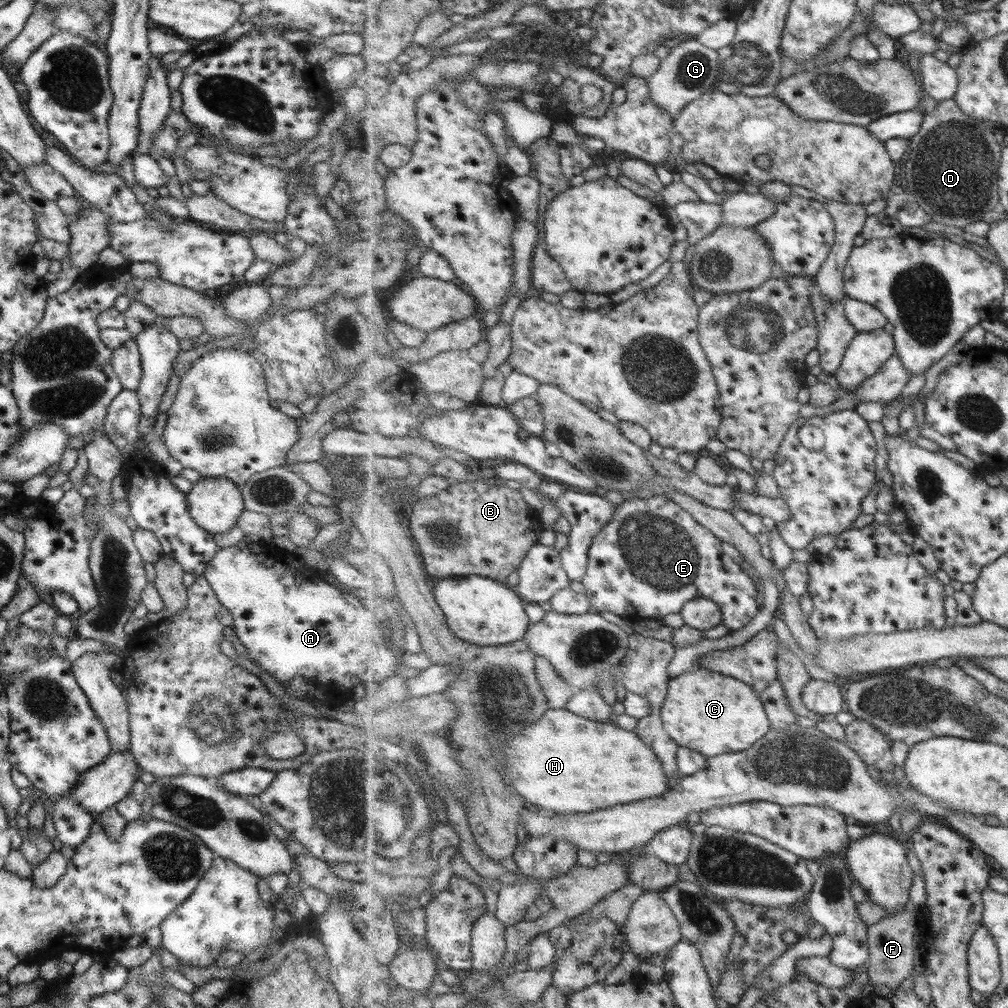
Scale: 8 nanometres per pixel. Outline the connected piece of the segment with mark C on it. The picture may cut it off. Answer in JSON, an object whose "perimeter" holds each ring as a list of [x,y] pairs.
{"perimeter":[[[695,667],[670,680],[661,716],[665,730],[679,746],[699,751],[707,758],[752,748],[772,729],[764,702],[749,683]]]}

